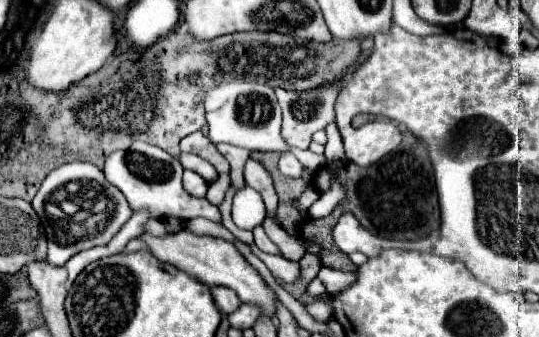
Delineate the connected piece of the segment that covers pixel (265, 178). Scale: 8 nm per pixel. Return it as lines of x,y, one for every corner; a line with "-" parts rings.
248,159
246,167
244,167
244,179
246,179
248,187
256,189
264,197
268,215
272,217
276,213
278,203
276,203
276,197
272,197
272,177
270,177
270,173
264,171
264,165
258,165
258,161

